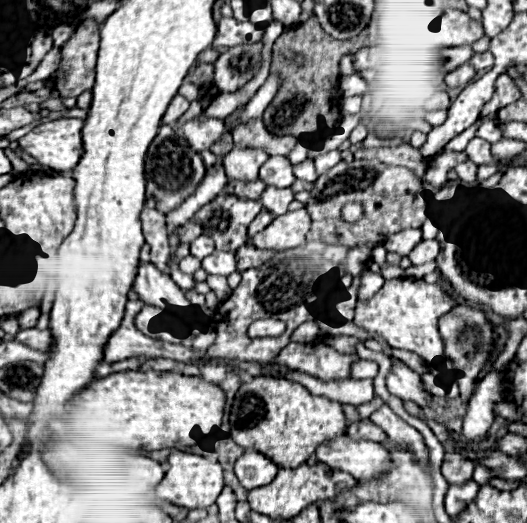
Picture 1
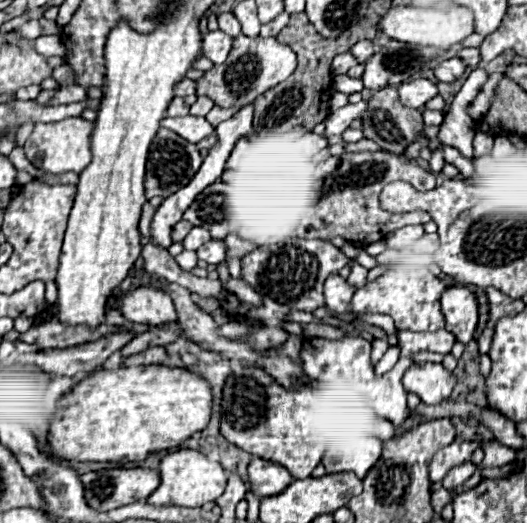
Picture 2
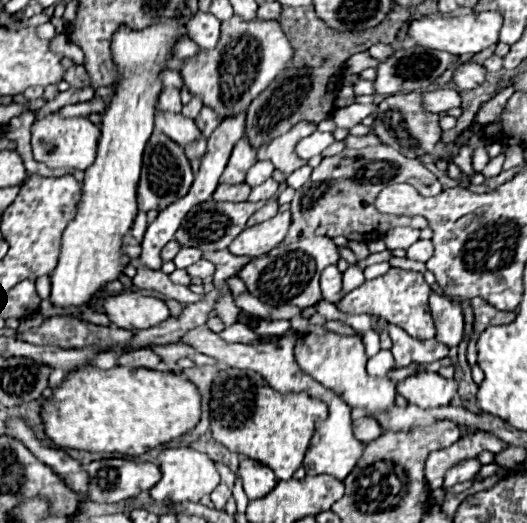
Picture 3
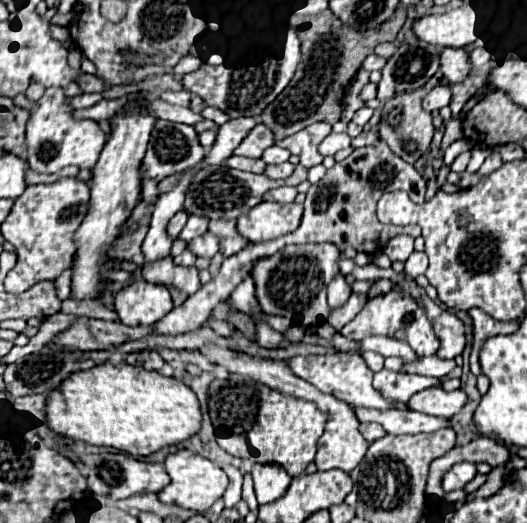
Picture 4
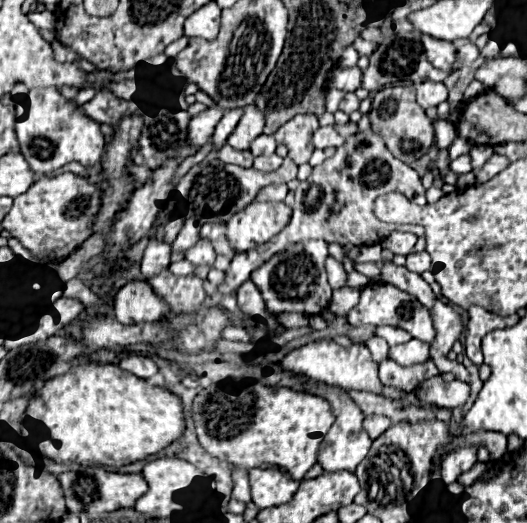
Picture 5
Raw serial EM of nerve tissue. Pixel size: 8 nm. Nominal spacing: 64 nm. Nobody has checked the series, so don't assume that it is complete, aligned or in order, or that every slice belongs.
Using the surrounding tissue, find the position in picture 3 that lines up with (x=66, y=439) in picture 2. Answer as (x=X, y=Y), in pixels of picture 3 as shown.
(x=71, y=429)

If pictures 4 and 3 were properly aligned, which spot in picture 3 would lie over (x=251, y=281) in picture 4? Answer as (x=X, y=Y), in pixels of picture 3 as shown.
(x=246, y=285)

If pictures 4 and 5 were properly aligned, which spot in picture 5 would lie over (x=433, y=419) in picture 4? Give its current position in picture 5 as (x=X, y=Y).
(x=434, y=410)

